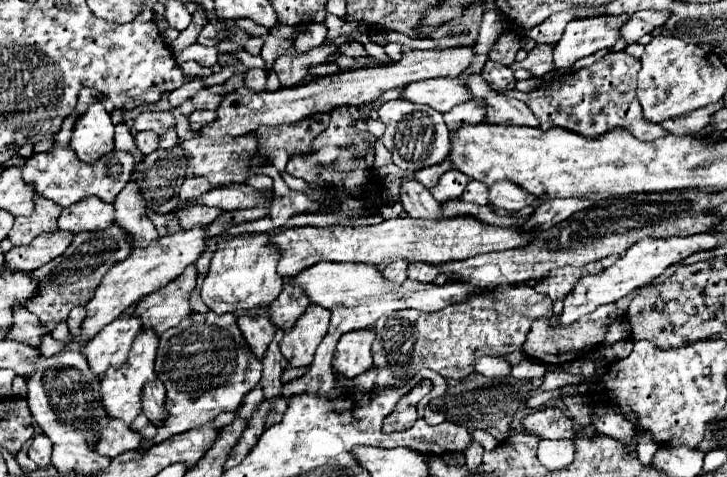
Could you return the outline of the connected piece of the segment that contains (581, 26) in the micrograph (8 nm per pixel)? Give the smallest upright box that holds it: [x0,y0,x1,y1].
[553,17,627,69]

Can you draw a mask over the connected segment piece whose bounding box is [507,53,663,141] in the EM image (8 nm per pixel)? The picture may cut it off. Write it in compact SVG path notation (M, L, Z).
M607 53L603 59L595 61L589 69L569 73L567 79L557 79L529 93L515 93L517 89L511 89L513 93L507 91L507 95L525 101L525 105L531 107L531 111L539 119L541 123L539 127L543 131L551 127L563 127L581 133L585 137L597 137L607 129L625 127L637 139L655 141L661 137L663 131L659 129L659 125L653 125L643 117L641 105L635 95L639 69L641 69L639 59L627 53Z

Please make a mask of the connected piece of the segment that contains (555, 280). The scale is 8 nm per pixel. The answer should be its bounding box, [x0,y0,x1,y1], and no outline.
[535,265,591,305]

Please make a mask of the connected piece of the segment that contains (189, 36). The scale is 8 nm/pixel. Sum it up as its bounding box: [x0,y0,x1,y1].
[171,5,207,53]

